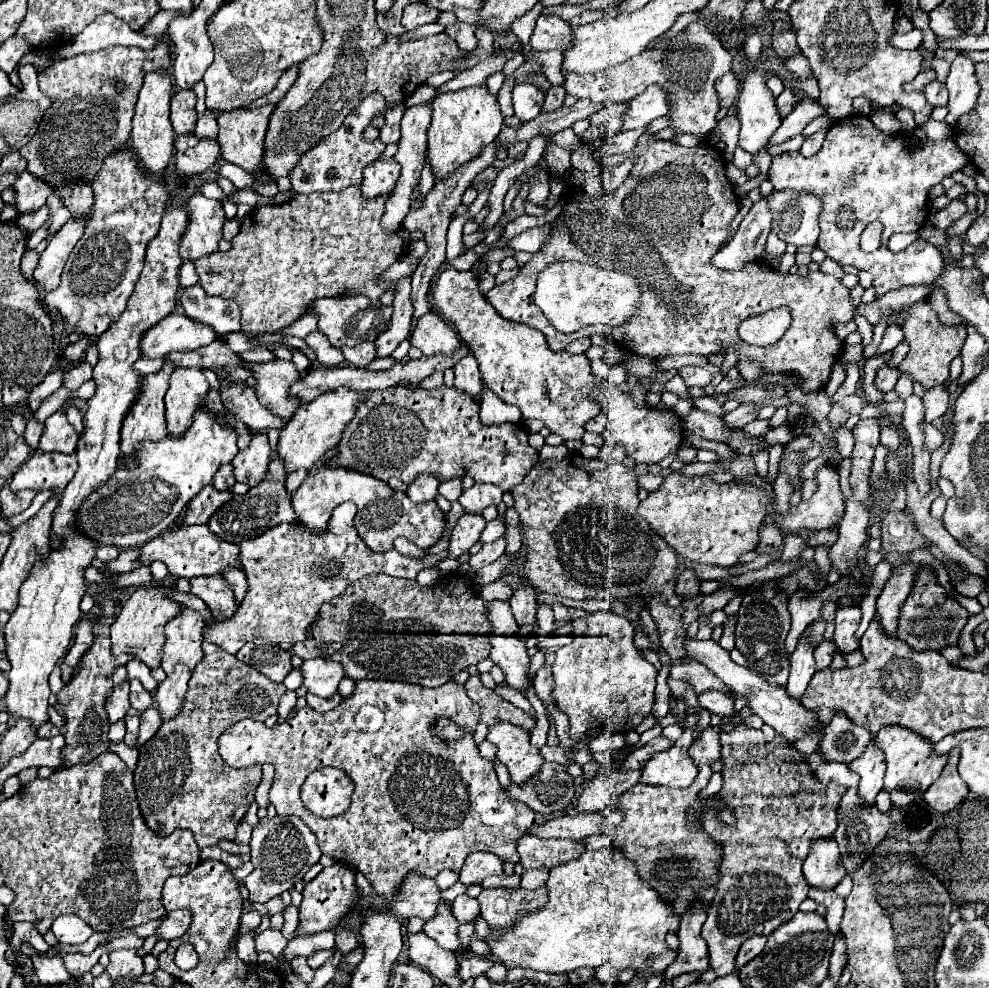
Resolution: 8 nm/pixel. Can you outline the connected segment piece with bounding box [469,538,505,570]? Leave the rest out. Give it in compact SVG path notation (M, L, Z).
M499 538L493 544L483 544L483 548L475 556L469 558L469 566L473 570L479 570L481 566L487 566L487 564L495 562L503 552L505 552L505 540L503 538Z

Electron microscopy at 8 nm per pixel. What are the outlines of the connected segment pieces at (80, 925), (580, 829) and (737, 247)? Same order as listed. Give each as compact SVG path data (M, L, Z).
M59 916L51 930L63 944L83 944L93 934L93 928L85 920L79 920L79 916Z
M597 812L579 814L575 818L559 816L559 818L547 820L539 828L531 828L531 834L539 836L539 838L581 840L581 838L585 838L589 834L603 834L603 832L611 834L619 822L621 822L619 812L611 812L609 816L601 816Z
M761 198L751 206L749 214L743 218L733 240L727 242L717 252L713 264L721 270L739 270L747 262L761 260L769 232L771 232L771 210L767 198Z

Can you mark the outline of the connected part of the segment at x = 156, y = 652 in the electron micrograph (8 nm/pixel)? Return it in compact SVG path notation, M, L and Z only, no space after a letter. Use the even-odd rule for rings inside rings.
M163 584L155 586L141 586L137 588L129 600L123 604L117 620L111 624L111 642L113 642L113 656L117 654L133 654L135 658L143 660L149 668L159 666L161 662L161 648L163 648L163 626L167 620L175 618L183 606L171 598L171 588Z

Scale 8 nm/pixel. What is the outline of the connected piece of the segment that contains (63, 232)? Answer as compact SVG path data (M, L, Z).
M71 218L47 244L45 252L39 258L39 264L33 272L33 278L37 284L45 288L45 292L53 292L59 286L61 270L67 262L67 256L71 254L77 240L83 236L85 220L83 218Z

